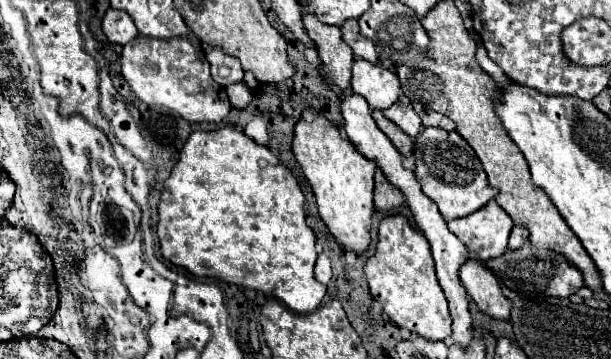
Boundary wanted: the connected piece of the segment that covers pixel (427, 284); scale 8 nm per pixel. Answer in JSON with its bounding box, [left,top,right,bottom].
[365,215,451,341]

